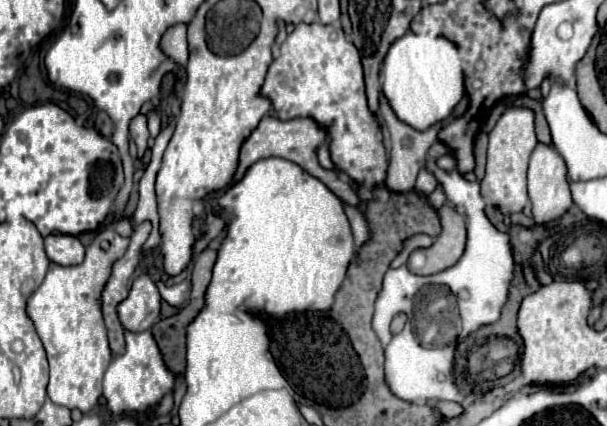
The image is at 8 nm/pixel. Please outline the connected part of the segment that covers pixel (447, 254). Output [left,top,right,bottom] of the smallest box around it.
[407,206,467,276]

